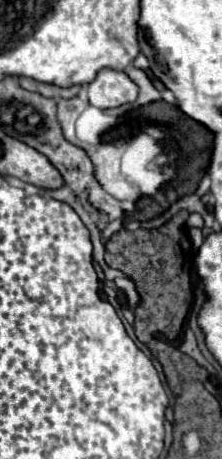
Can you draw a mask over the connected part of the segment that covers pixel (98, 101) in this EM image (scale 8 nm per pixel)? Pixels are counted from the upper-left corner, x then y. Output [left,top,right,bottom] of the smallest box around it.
[87,69,137,109]

